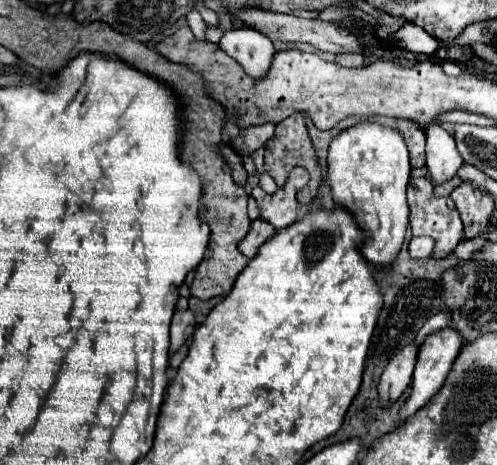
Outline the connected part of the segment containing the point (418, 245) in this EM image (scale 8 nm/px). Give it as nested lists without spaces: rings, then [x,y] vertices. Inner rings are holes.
[[[411,238],[409,242],[409,254],[417,260],[425,260],[425,258],[431,258],[433,256],[433,240],[431,238]]]

